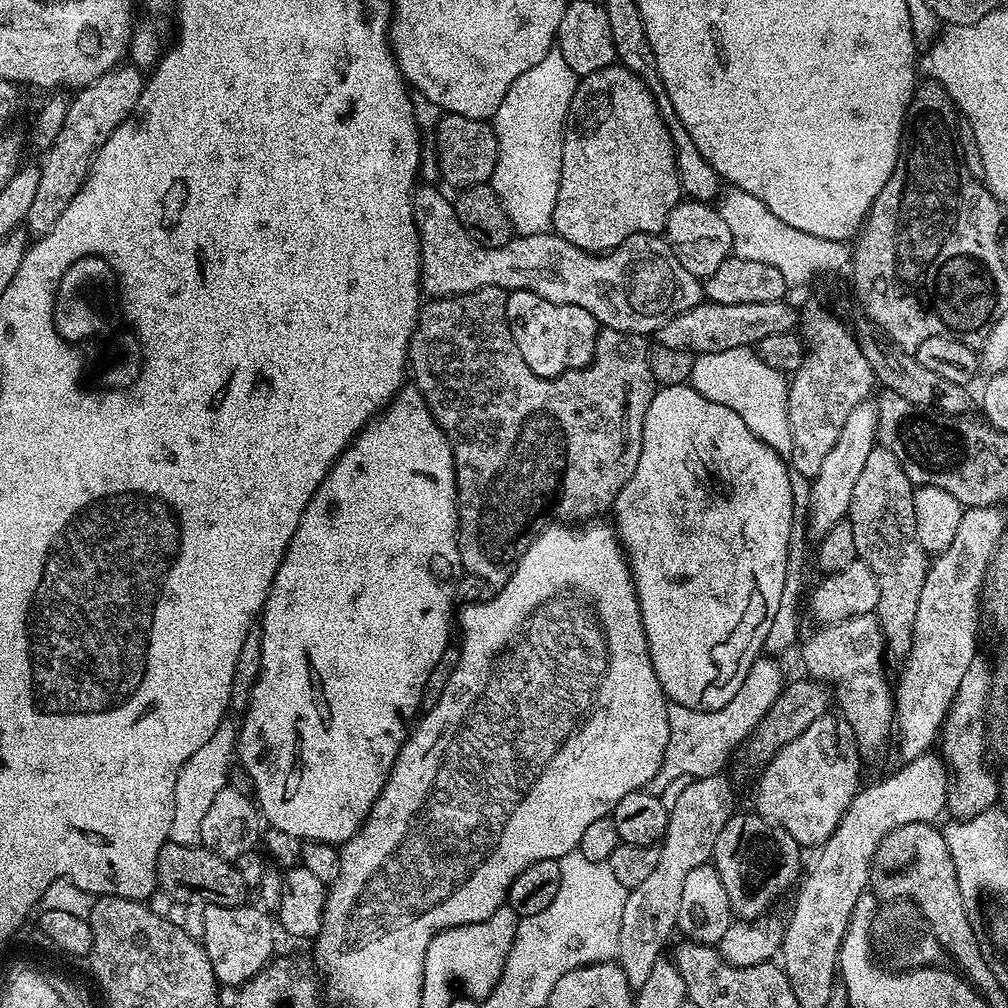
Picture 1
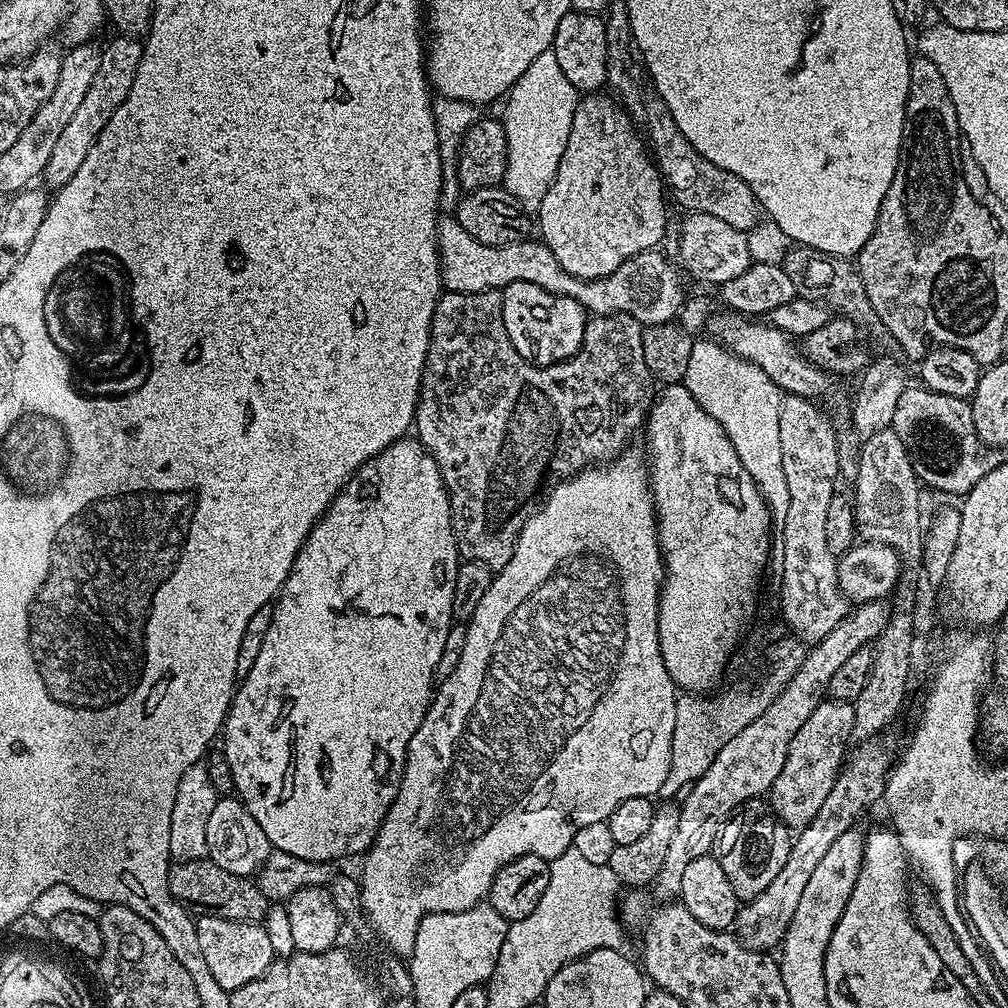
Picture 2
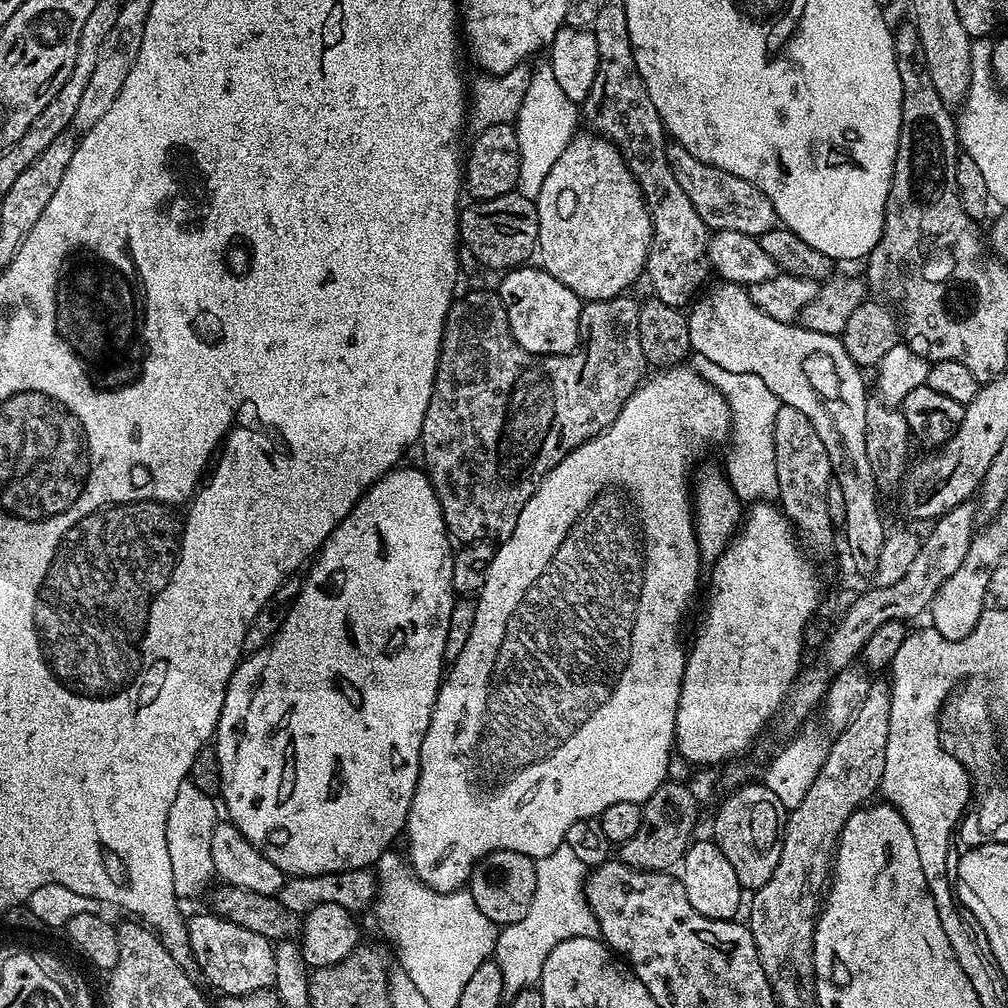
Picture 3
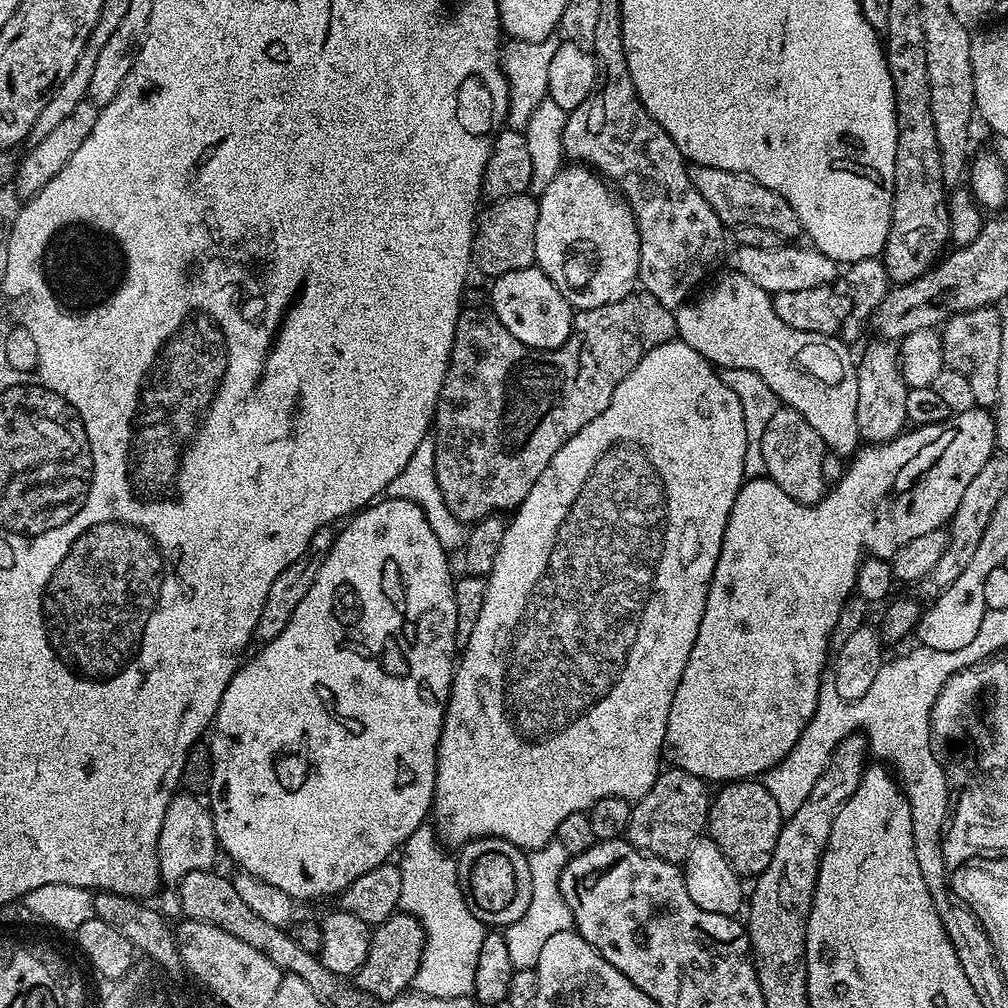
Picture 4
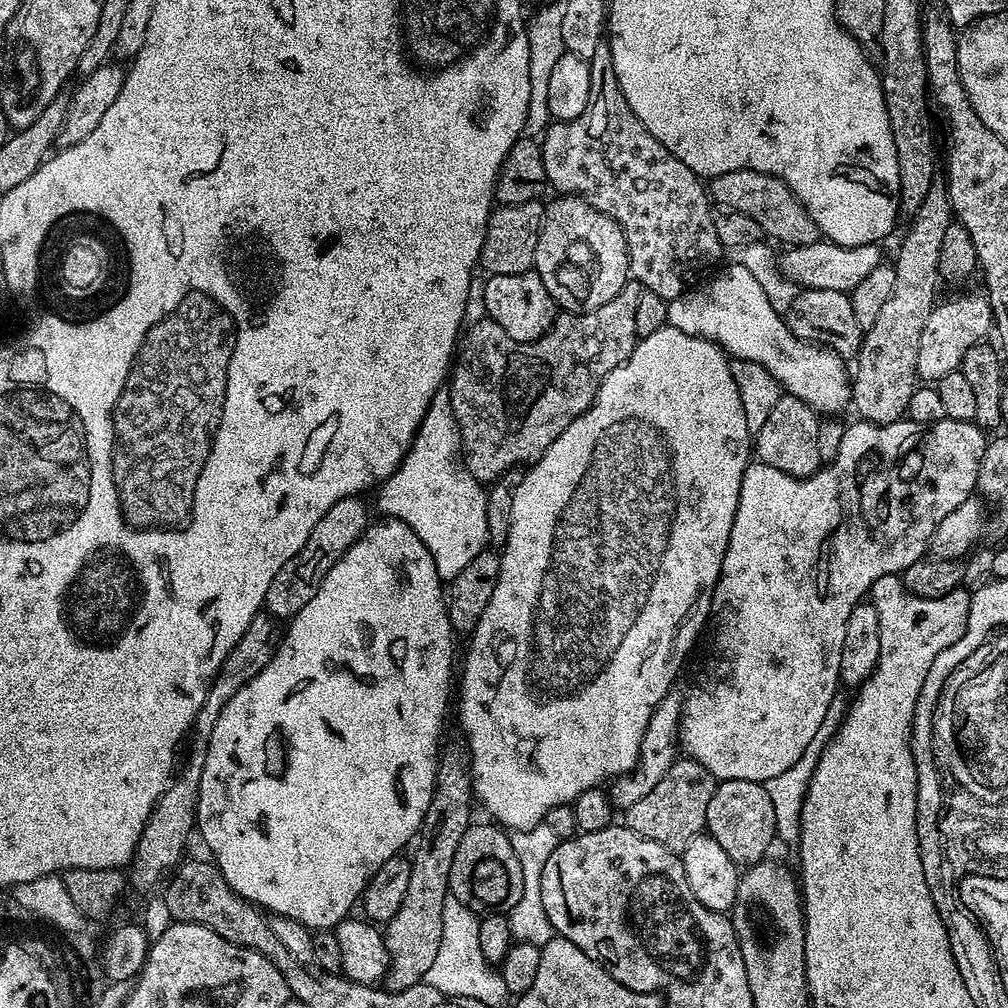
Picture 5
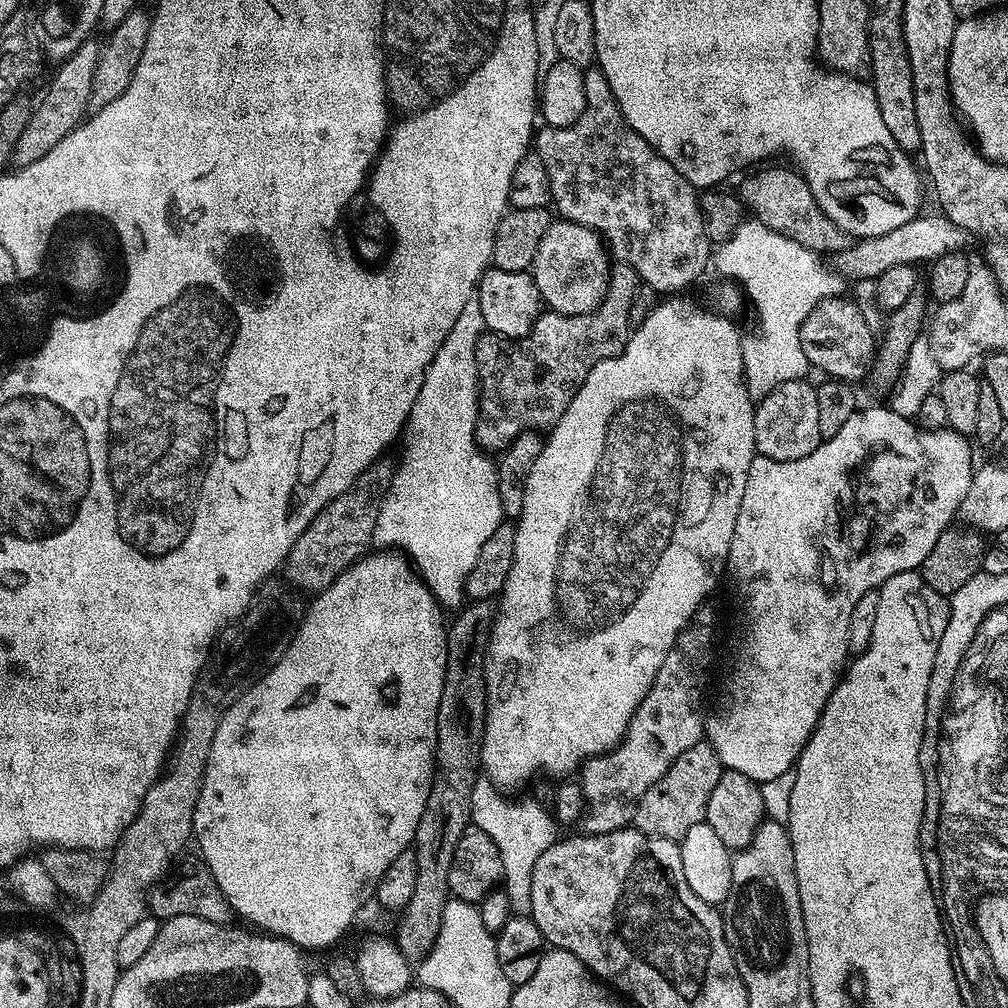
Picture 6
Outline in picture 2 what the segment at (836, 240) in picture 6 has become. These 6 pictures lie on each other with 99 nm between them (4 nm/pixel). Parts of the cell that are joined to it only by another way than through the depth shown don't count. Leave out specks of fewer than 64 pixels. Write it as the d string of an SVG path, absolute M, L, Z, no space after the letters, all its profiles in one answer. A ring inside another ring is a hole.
M648 90L642 96L642 109L644 108L644 120L648 123L646 131L646 144L650 149L650 155L656 161L657 168L667 187L673 201L677 200L682 207L688 208L689 213L701 212L710 214L710 218L722 218L730 226L734 226L745 234L752 231L762 220L760 203L754 198L750 186L742 182L730 170L722 170L722 166L714 166L707 158L702 158L690 142L686 142L682 130L674 122L670 110L666 110L666 102L654 90Z

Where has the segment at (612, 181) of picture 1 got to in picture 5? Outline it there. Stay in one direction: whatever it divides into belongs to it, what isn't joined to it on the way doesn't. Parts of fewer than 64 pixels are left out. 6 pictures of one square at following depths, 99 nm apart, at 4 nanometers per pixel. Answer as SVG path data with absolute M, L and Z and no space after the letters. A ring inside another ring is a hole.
M580 196L555 197L557 200L550 203L544 210L544 225L538 238L536 247L536 263L534 271L542 278L546 290L550 290L553 300L564 312L593 312L598 306L606 306L629 283L628 251L622 230L614 218L602 214L602 210L594 210Z

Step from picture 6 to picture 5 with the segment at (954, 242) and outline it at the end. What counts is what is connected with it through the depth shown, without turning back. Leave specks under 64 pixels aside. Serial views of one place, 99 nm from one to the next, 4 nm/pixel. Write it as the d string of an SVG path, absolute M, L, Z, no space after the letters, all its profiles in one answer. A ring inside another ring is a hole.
M819 239L806 246L788 246L779 253L778 267L780 273L801 289L817 288L818 290L838 290L851 293L852 289L870 274L882 262L880 244L866 246L838 246L831 240Z

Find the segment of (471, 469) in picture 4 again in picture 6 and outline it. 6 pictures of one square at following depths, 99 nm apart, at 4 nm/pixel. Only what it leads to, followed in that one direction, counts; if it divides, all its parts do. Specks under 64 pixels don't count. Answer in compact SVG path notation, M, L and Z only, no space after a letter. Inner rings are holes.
M616 262L608 274L604 301L595 312L564 316L545 311L536 319L531 334L515 342L495 334L481 336L476 355L480 379L476 441L485 452L499 454L511 446L518 434L548 430L559 422L593 366L617 356L628 345L630 304L640 285L633 268Z

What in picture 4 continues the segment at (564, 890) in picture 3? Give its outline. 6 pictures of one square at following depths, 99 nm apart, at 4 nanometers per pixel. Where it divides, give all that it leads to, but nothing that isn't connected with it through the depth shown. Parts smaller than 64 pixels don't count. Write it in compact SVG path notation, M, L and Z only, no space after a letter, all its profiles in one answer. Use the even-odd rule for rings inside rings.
M553 838L542 847L531 849L527 857L530 862L530 906L526 906L526 914L522 914L518 922L503 929L513 969L535 969L543 944L552 935L573 927L572 915L560 893L560 875L570 859L566 846Z

